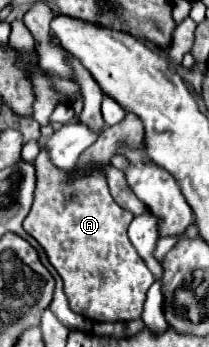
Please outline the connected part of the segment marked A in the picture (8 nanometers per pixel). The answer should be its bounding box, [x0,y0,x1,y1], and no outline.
[23,112,155,322]

